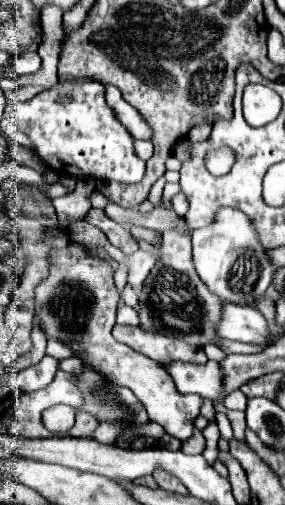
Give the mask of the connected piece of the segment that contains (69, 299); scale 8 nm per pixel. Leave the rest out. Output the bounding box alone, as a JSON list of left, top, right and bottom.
[36,245,202,439]

